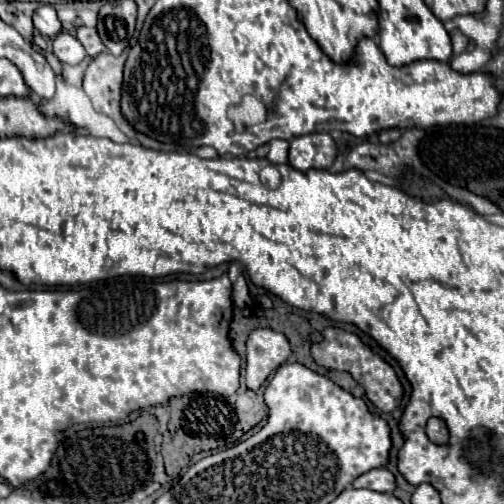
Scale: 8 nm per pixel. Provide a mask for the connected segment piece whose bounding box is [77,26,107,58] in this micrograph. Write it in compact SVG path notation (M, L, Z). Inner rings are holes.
M87 26L77 28L77 38L79 38L79 42L85 46L85 50L87 50L87 54L89 54L91 58L95 58L97 54L101 54L101 52L107 50L105 44L101 42L101 38L99 38L99 34L97 34L95 28L87 28Z

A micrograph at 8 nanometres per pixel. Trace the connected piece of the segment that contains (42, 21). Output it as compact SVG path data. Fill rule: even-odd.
M51 4L39 6L39 10L33 14L33 24L47 38L53 38L61 32L61 20Z

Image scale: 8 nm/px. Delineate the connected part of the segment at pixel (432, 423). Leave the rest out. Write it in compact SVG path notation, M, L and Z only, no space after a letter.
M430 418L427 422L426 432L432 442L443 445L448 443L447 426L440 418Z

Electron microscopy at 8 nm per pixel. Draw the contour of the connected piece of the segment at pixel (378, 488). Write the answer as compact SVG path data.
M373 468L365 474L361 474L357 480L353 480L355 488L369 488L375 492L393 492L395 478L387 468Z

